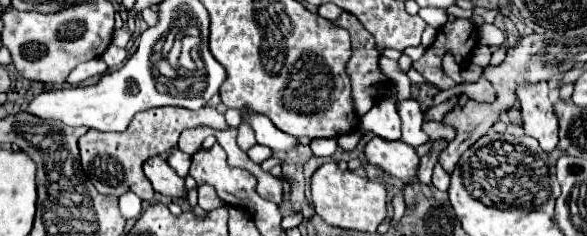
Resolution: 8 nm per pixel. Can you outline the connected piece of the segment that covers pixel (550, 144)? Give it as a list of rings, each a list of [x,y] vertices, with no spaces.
[[[546,81],[536,85],[520,85],[516,97],[522,103],[524,133],[534,137],[546,153],[552,153],[558,145],[558,119],[548,97]]]

